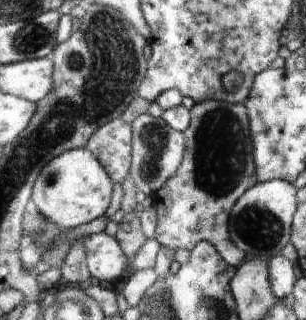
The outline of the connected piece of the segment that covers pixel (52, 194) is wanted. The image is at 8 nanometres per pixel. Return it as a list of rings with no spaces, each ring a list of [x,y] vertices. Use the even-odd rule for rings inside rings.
[[[89,149],[61,152],[41,171],[32,191],[31,202],[40,214],[62,229],[77,228],[107,212],[111,202],[111,180],[100,159]]]

